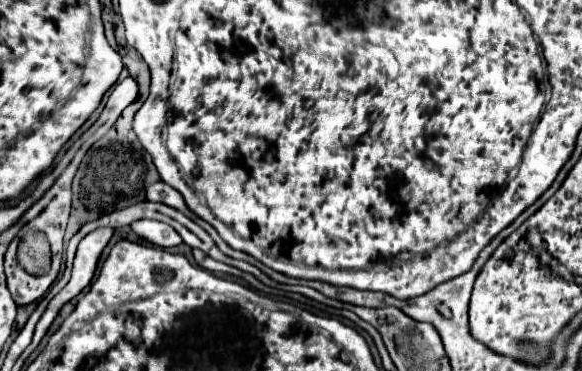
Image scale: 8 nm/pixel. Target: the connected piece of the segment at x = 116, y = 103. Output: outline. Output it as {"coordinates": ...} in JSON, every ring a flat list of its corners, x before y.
{"coordinates":[[128,76,122,82,118,82,112,90,112,94,106,103,106,107,103,112,110,122,110,126,116,122,116,118,120,116,122,112,129,104,134,102,138,96,138,84,137,82]]}

